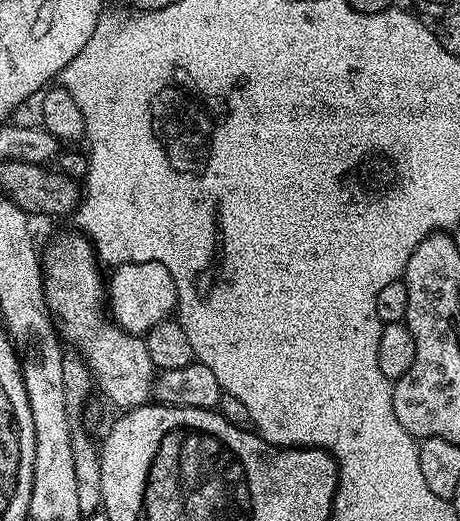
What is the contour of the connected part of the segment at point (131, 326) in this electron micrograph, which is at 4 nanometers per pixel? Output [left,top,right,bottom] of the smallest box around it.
[106,262,176,335]

